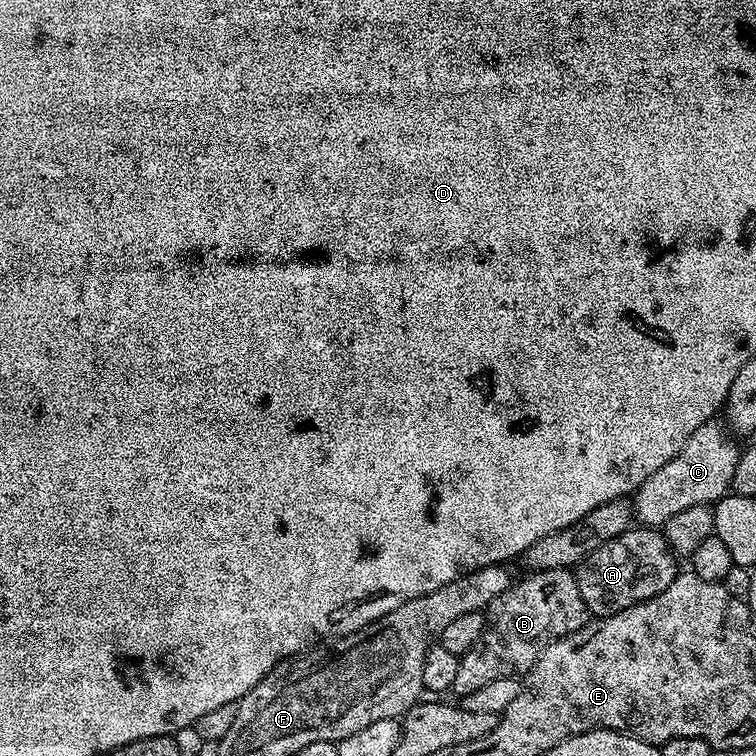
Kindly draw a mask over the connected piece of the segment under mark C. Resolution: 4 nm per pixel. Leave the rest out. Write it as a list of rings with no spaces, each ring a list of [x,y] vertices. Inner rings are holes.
[[[713,418],[698,426],[690,442],[686,442],[686,446],[682,446],[682,450],[678,450],[678,454],[674,454],[674,458],[662,466],[662,470],[654,470],[654,474],[650,474],[650,478],[646,478],[646,482],[642,482],[642,486],[636,489],[630,507],[641,525],[663,526],[670,518],[674,518],[674,514],[690,510],[690,506],[712,506],[729,495],[734,466],[738,466],[742,448],[731,440],[733,437],[729,429],[718,421],[719,419]]]

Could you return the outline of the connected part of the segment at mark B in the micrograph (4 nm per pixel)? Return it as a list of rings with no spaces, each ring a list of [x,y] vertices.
[[[573,569],[542,570],[528,574],[525,580],[517,579],[506,594],[498,594],[498,598],[488,604],[478,642],[460,657],[458,678],[454,678],[452,692],[463,698],[500,678],[523,677],[538,662],[548,644],[578,630],[589,619],[586,602],[582,602],[582,594],[578,594]]]

